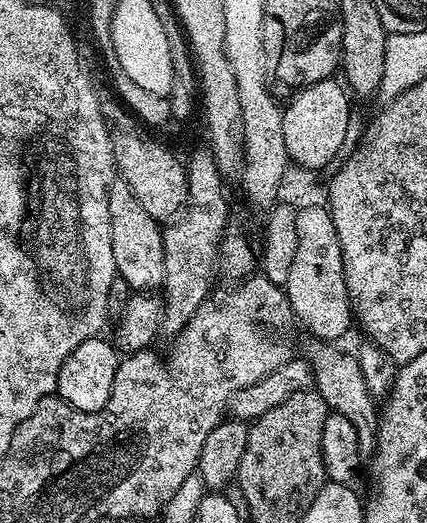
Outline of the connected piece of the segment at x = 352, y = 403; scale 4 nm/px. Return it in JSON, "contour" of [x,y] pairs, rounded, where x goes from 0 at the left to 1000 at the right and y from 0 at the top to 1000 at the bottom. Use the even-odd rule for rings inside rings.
{"contour":[[[728,648],[721,654],[710,675],[719,681],[731,709],[738,711],[735,750],[747,751],[752,763],[761,763],[773,788],[808,793],[808,801],[817,801],[817,809],[836,816],[836,839],[845,847],[845,876],[867,876],[878,864],[892,782],[881,759],[871,755],[855,732],[855,717],[845,717],[838,681],[829,673],[801,675],[792,667],[796,662],[785,656],[745,648]]]}

